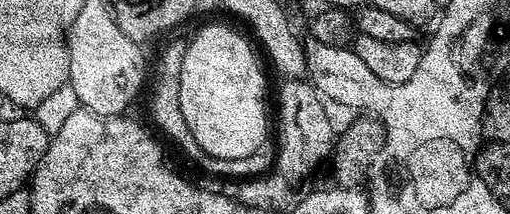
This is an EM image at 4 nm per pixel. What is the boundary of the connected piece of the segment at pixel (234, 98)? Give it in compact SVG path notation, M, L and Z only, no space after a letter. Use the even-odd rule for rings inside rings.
M209 24L206 28L201 28L190 39L185 46L183 54L183 70L179 74L179 106L183 106L183 118L187 118L187 126L191 134L195 134L195 142L205 151L207 156L223 158L224 160L238 160L247 158L251 154L262 151L266 147L265 139L271 136L271 112L265 109L265 72L261 69L261 64L257 61L257 56L253 53L254 45L244 40L233 28L228 28L225 24Z

